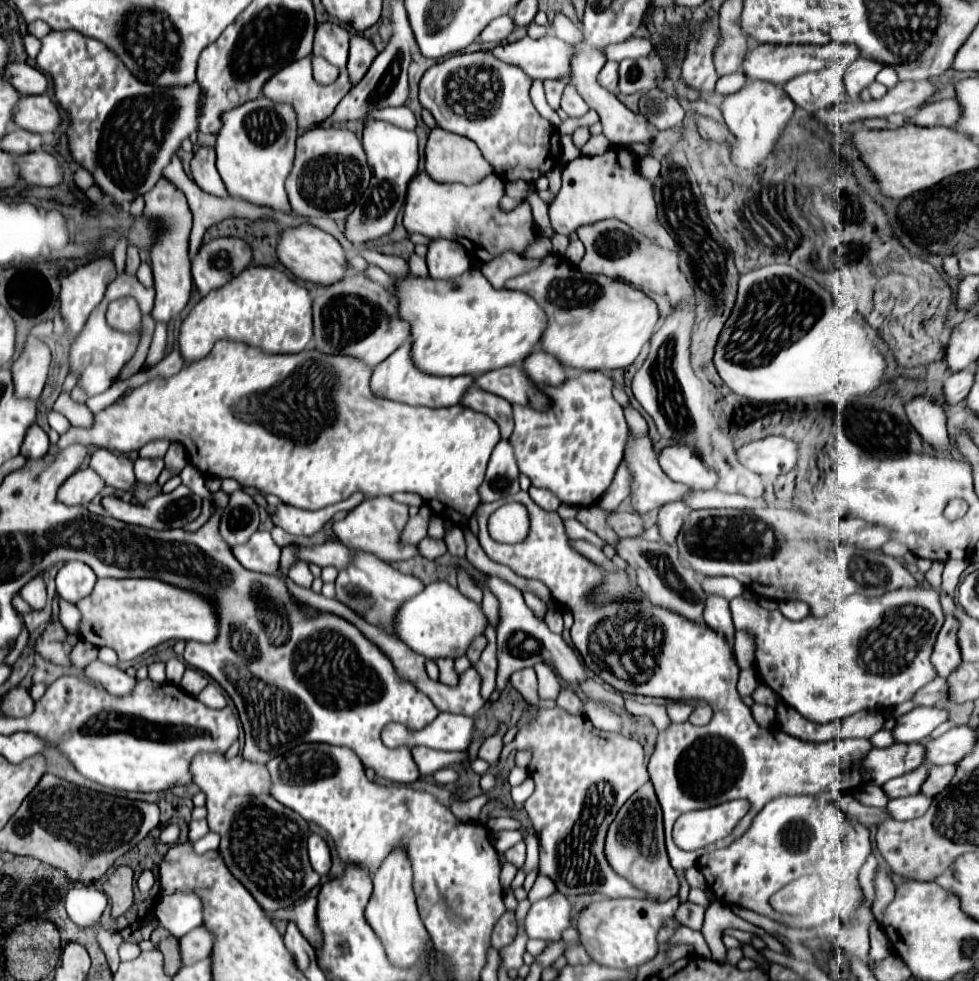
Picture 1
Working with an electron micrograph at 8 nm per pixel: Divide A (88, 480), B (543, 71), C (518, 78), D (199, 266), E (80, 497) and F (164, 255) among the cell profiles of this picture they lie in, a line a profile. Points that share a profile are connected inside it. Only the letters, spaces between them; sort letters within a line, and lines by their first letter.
A E
B
C
D
F

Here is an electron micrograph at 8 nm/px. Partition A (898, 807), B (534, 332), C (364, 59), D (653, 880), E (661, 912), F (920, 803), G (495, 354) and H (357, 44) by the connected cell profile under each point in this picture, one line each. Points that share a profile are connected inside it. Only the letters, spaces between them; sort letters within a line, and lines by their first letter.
A F
B G
C H
D
E

